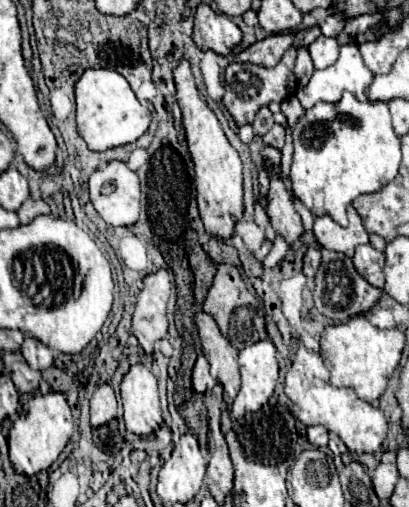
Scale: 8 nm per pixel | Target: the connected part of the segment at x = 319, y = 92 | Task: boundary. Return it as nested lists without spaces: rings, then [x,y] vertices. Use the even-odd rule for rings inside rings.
[[[356,44],[340,48],[338,60],[322,70],[314,70],[306,88],[296,96],[302,108],[312,108],[316,102],[336,102],[342,92],[352,92],[358,100],[366,100],[366,90],[372,84],[374,74],[364,66]]]

